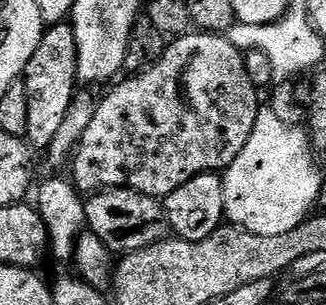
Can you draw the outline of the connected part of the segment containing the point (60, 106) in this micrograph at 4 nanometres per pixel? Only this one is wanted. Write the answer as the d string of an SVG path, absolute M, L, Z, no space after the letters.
M73 23L52 24L43 31L40 46L36 46L36 54L28 58L24 79L28 90L28 130L25 139L31 149L46 150L60 131L64 118L70 113L74 93L80 84Z

